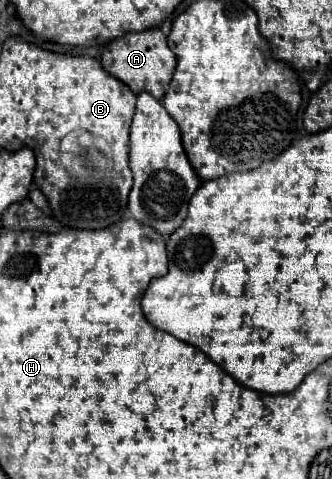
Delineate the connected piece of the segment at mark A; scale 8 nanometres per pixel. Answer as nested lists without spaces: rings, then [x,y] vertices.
[[[150,28],[142,32],[128,32],[122,38],[116,38],[106,44],[102,52],[102,66],[108,70],[114,78],[128,84],[128,88],[134,94],[150,92],[154,98],[162,100],[166,94],[166,88],[172,80],[174,68],[176,68],[176,54],[168,48],[166,36],[160,28]]]

